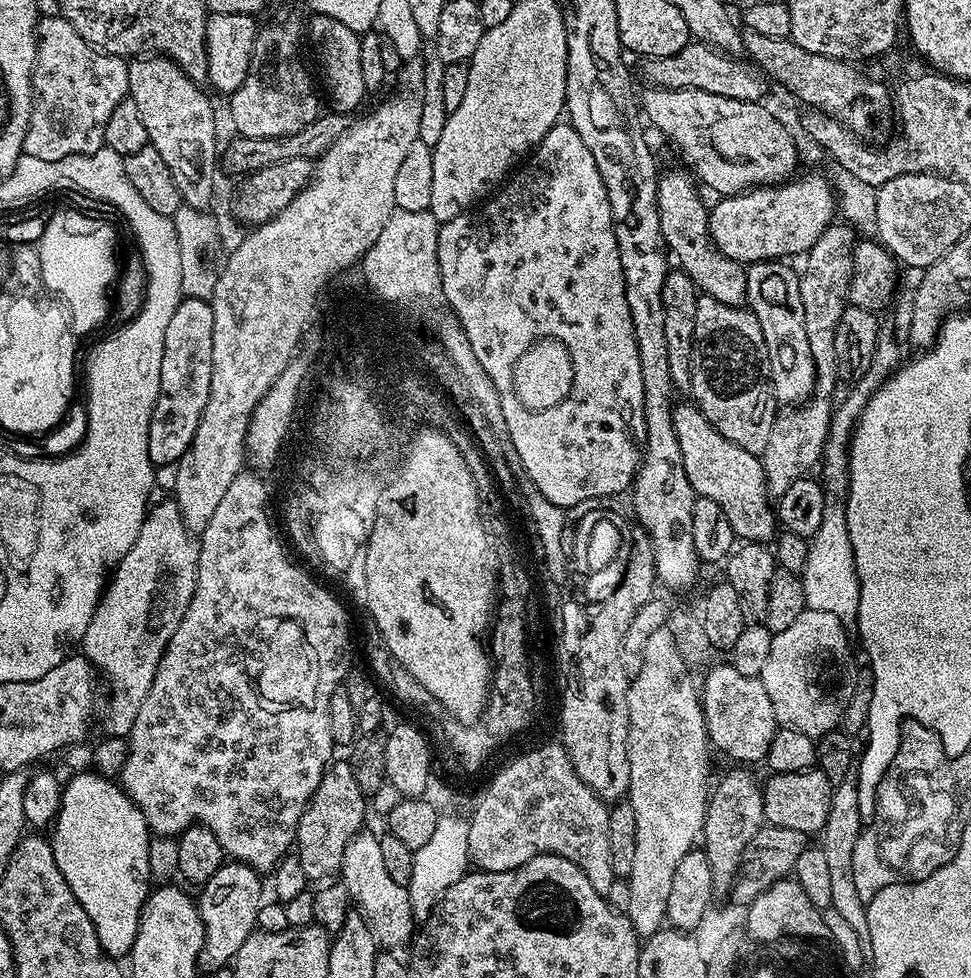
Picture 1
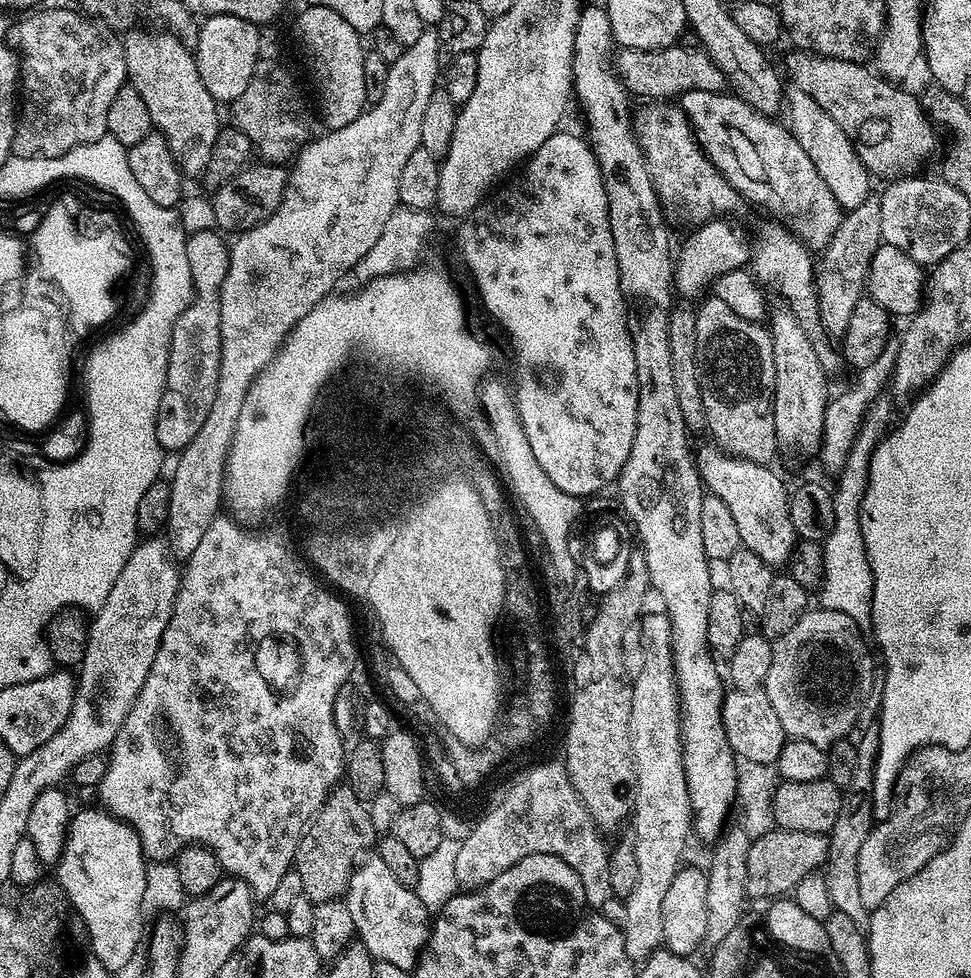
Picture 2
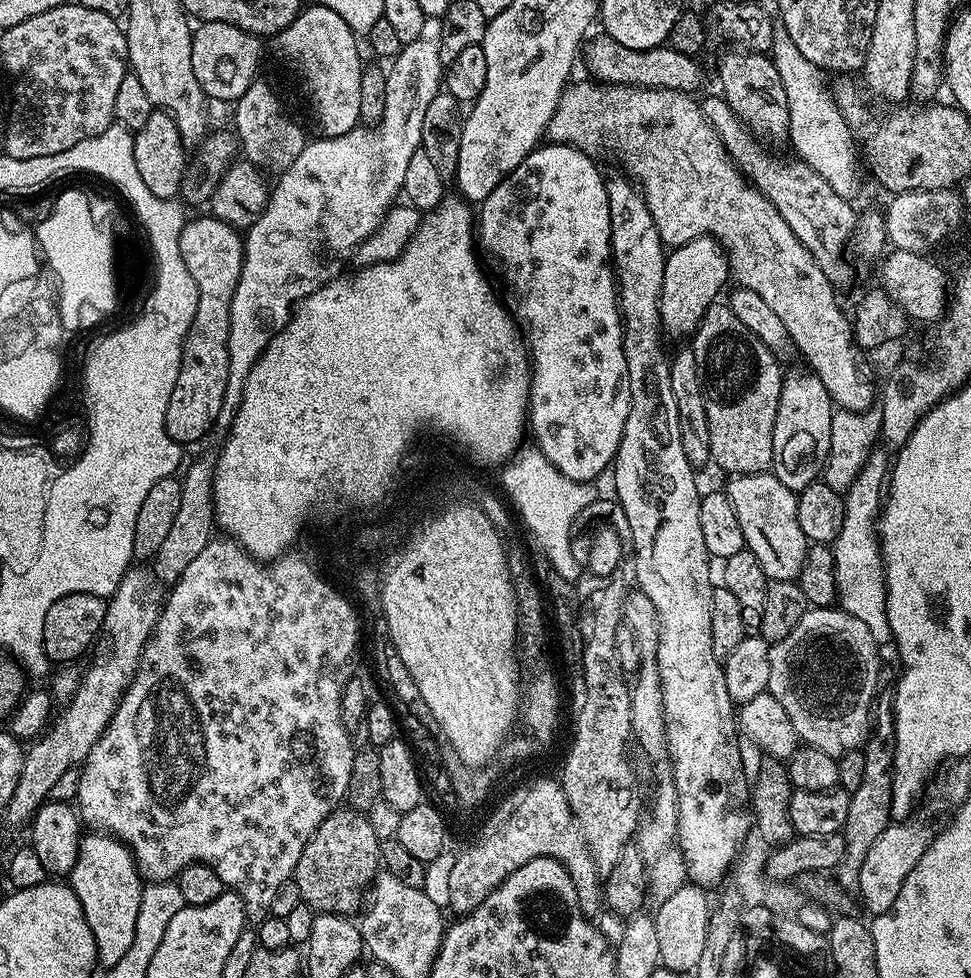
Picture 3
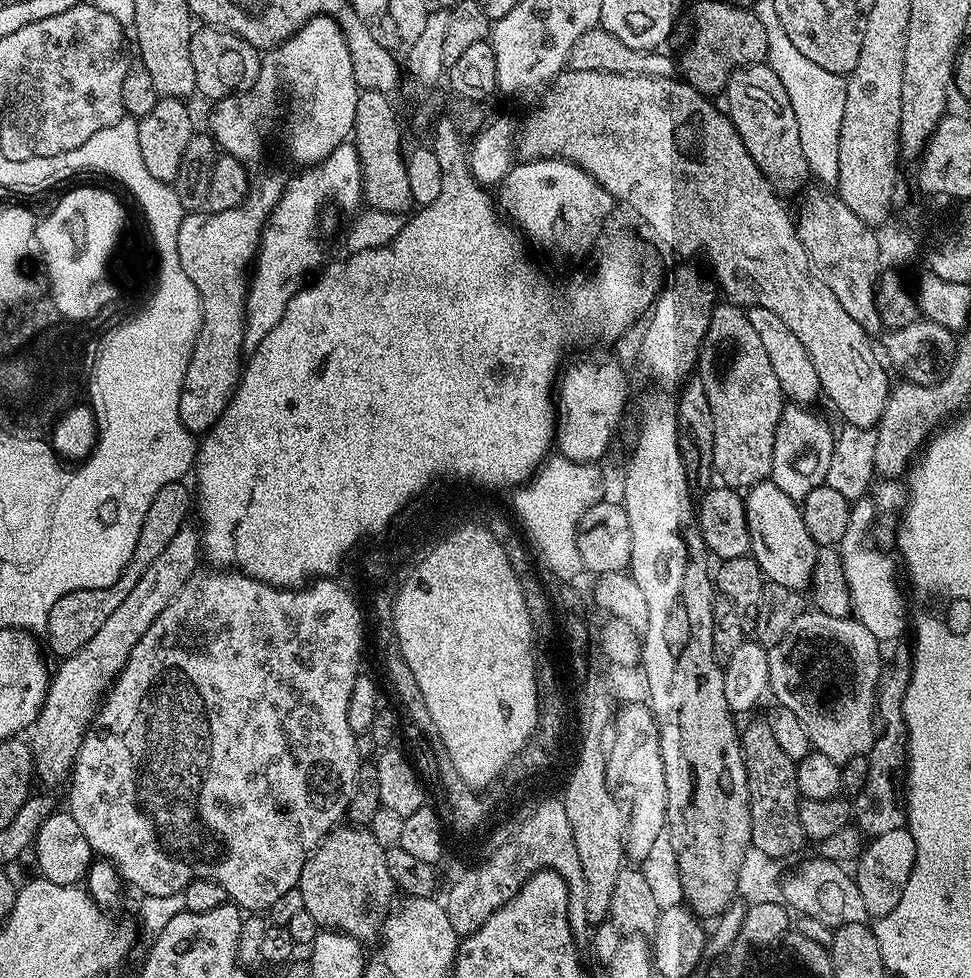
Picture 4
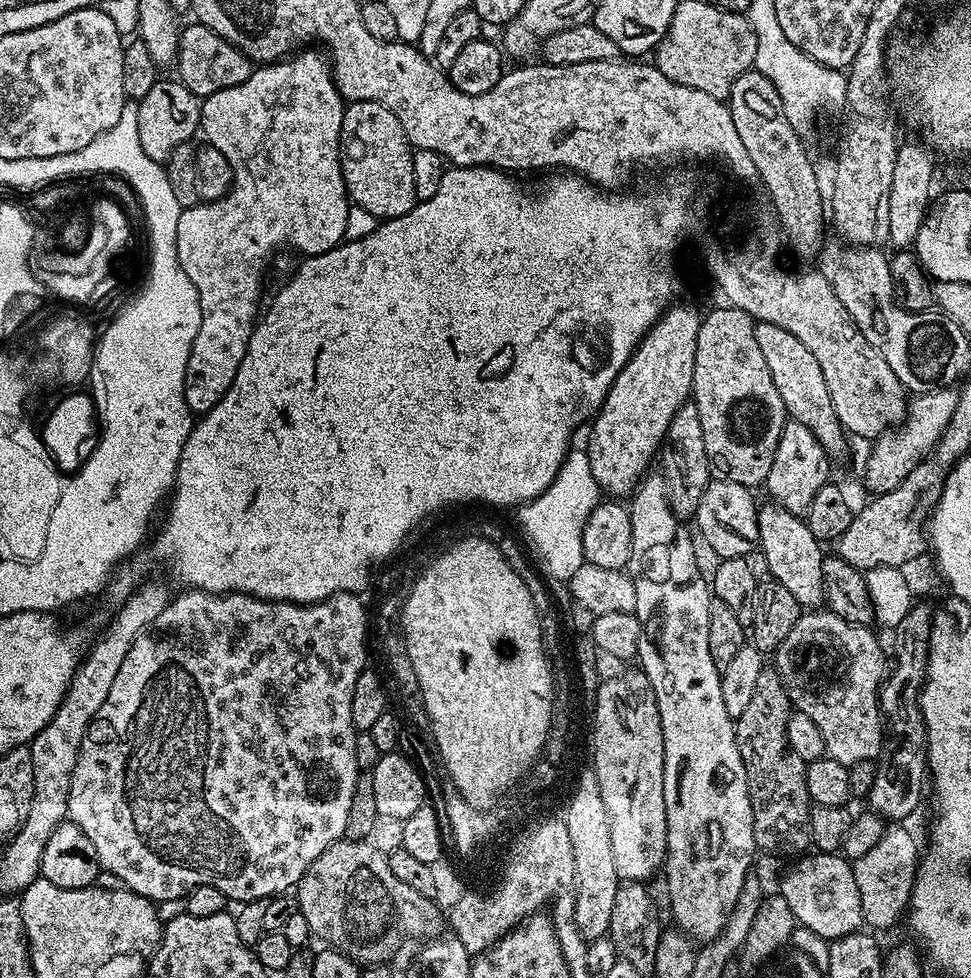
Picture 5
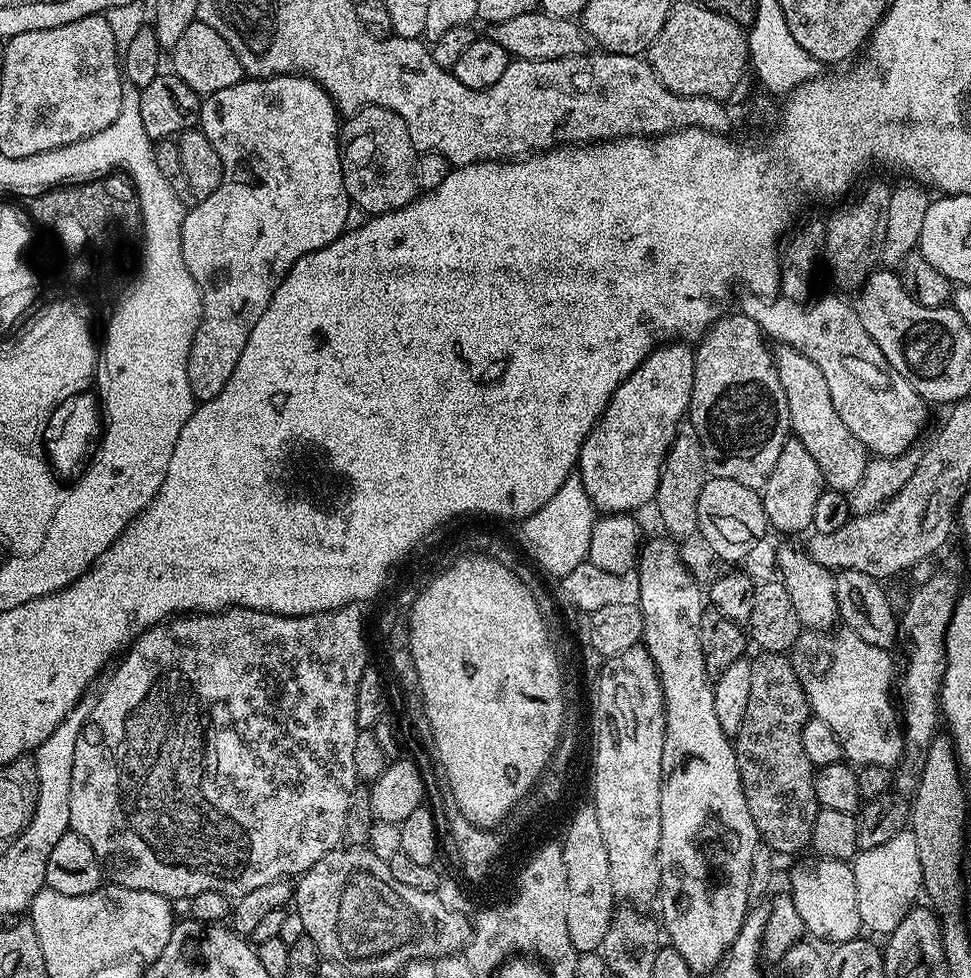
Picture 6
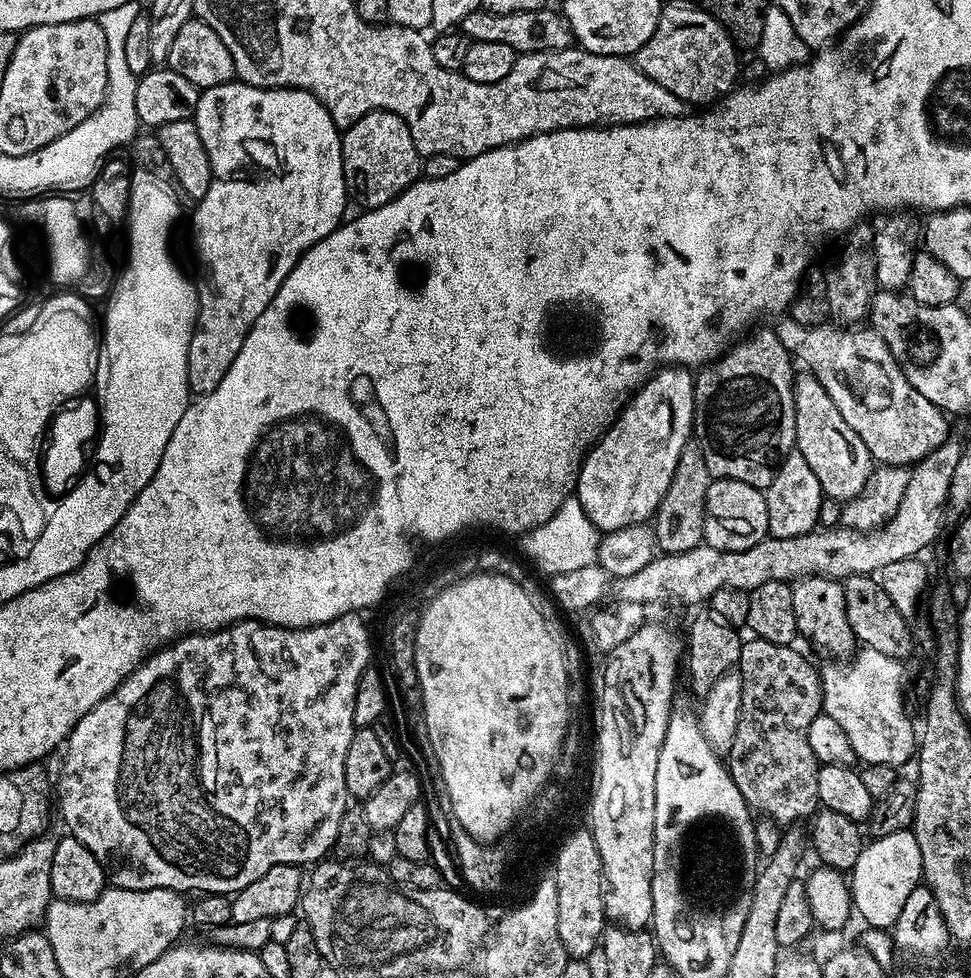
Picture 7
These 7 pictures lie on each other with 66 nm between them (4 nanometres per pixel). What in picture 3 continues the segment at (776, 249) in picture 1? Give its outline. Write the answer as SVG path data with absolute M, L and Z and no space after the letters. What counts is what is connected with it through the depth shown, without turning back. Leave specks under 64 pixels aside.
M699 236L682 246L671 249L664 258L664 273L662 274L662 290L660 291L660 327L672 336L691 337L697 326L702 322L706 310L717 299L720 291L725 291L724 283L729 283L730 269L728 257L724 248L710 236Z

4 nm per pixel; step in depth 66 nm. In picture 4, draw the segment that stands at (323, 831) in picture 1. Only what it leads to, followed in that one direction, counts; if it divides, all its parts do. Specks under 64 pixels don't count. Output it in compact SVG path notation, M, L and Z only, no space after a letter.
M337 826L321 840L304 863L298 885L302 890L304 909L314 917L317 926L324 930L345 932L361 942L376 940L381 935L382 914L393 907L392 895L398 892L395 882L390 878L390 870L386 870L385 851L385 845L379 844L367 827Z

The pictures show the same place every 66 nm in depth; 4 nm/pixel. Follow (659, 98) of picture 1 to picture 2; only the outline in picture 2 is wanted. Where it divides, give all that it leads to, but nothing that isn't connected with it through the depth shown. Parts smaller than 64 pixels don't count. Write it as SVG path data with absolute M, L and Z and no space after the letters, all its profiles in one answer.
M727 91L688 92L679 97L678 107L692 123L709 162L747 203L761 204L774 215L792 220L791 231L805 248L821 250L827 246L838 229L842 209L790 127Z

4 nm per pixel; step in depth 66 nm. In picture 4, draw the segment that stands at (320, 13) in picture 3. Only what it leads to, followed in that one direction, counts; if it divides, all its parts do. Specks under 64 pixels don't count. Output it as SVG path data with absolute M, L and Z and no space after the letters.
M315 16L289 40L263 53L260 73L250 91L215 101L213 108L216 109L212 112L210 135L227 155L238 158L245 166L252 166L264 152L264 115L267 114L268 108L275 106L276 100L288 100L289 106L292 107L288 112L288 152L300 166L319 164L353 135L354 106L358 106L359 97L360 92L356 87L354 66L350 62L350 50L346 46L344 31L331 16Z

